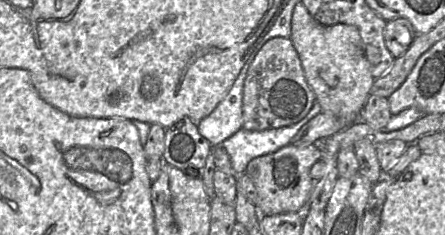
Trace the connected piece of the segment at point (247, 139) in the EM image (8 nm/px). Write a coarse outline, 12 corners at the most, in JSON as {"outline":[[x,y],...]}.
{"outline":[[316,100],[291,126],[262,131],[239,129],[221,144],[233,174],[245,173],[252,159],[290,144],[322,111]]}

